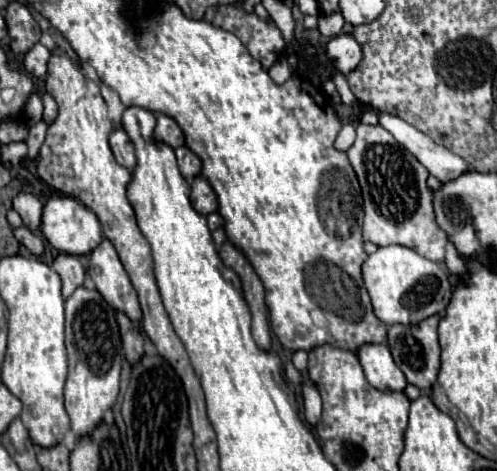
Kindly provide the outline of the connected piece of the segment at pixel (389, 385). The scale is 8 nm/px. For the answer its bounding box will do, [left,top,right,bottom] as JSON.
[357,343,407,391]

